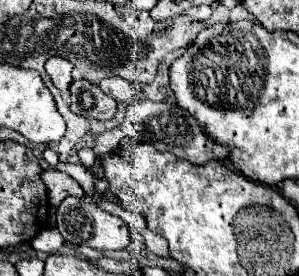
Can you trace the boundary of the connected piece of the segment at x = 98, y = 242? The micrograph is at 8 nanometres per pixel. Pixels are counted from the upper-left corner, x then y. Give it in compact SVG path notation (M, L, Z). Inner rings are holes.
M73 196L65 198L57 208L57 230L61 232L65 242L81 246L81 242L85 240L85 244L95 250L123 250L131 242L129 226L125 224L125 220L105 212L95 202L87 202L83 198L73 198Z

